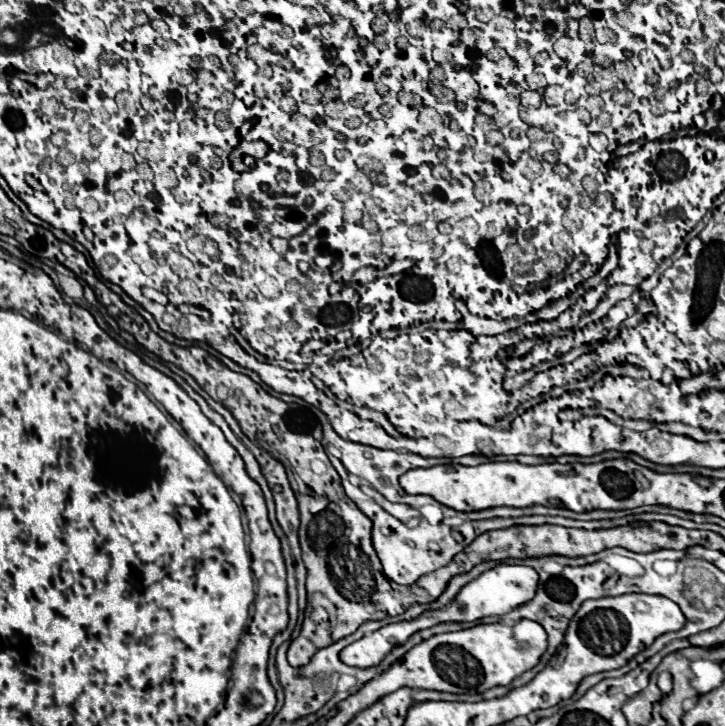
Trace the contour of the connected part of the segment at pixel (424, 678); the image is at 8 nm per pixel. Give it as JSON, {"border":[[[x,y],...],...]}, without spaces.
{"border":[[[520,620],[512,630],[500,622],[480,624],[468,630],[438,634],[412,648],[388,672],[374,678],[374,702],[398,688],[438,690],[450,694],[482,694],[494,686],[506,686],[516,676],[534,668],[548,648],[548,634],[532,620]]]}

